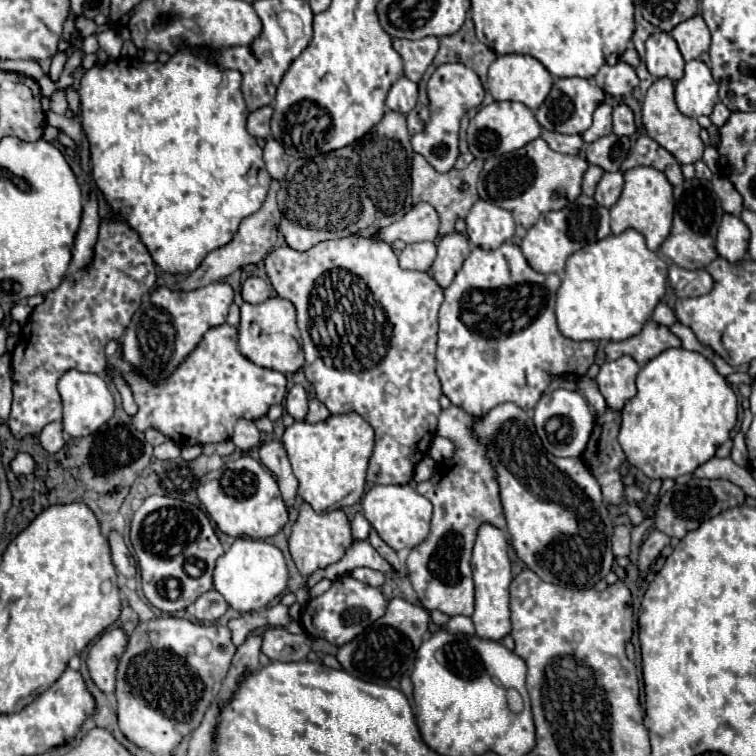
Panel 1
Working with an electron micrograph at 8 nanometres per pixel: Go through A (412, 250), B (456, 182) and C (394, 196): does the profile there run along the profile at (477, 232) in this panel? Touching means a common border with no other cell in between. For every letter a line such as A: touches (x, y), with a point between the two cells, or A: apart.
A: apart
B: touches (471, 207)
C: apart

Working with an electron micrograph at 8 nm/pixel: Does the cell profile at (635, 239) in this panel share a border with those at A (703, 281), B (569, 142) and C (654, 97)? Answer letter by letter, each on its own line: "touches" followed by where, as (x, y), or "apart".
A: touches (667, 276)
B: apart
C: apart

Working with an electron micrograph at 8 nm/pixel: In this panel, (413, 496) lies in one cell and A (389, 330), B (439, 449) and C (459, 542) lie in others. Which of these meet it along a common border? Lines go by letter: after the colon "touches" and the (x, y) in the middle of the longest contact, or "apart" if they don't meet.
A: touches (391, 484)
B: apart
C: touches (430, 518)

